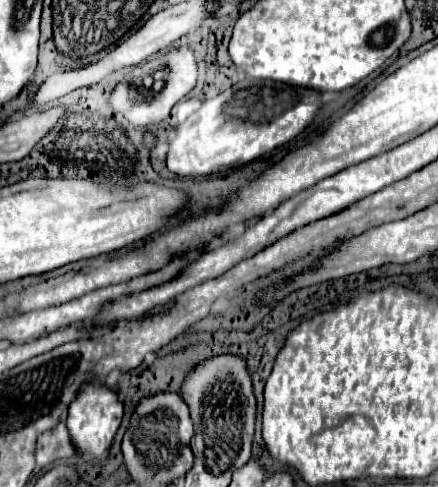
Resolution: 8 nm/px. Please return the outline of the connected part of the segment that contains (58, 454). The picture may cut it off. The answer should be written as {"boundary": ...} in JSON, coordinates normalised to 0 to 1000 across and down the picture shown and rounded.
{"boundary":[[[137,869],[132,877],[105,885],[87,897],[82,967],[100,967],[114,951],[137,947],[137,943],[160,943],[160,938],[169,938],[169,918],[160,910],[146,869]]]}

